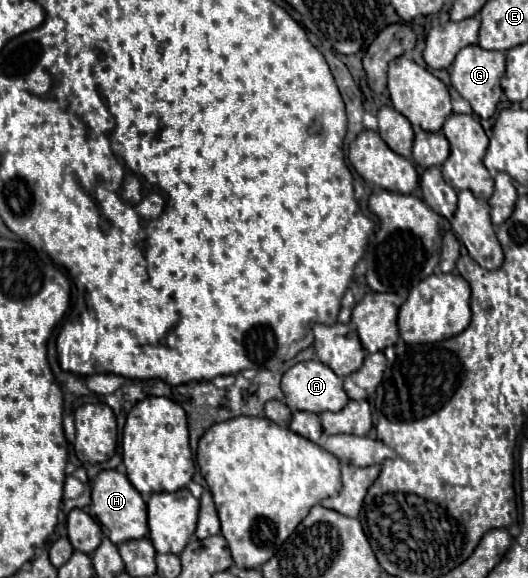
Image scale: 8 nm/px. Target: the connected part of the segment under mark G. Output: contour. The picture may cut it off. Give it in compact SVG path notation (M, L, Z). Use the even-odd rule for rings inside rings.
M478 44L466 46L458 52L456 60L452 62L452 72L450 72L450 80L452 86L458 90L458 94L470 102L472 110L480 116L480 118L490 118L496 112L496 104L500 100L502 94L502 86L500 86L500 78L504 74L504 54L502 52L492 52L492 50L484 50Z

